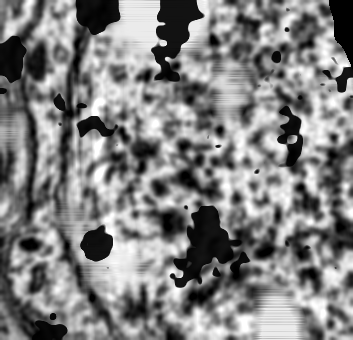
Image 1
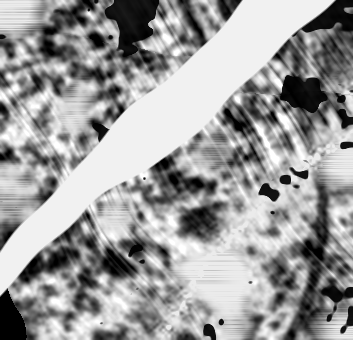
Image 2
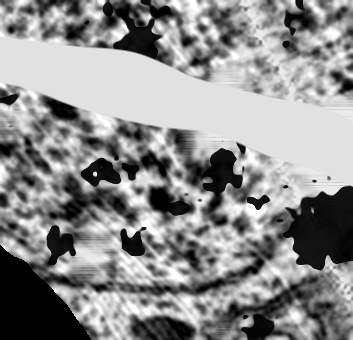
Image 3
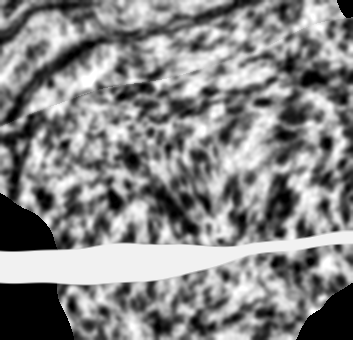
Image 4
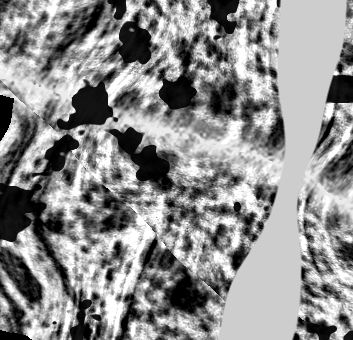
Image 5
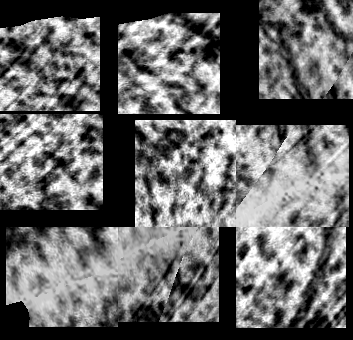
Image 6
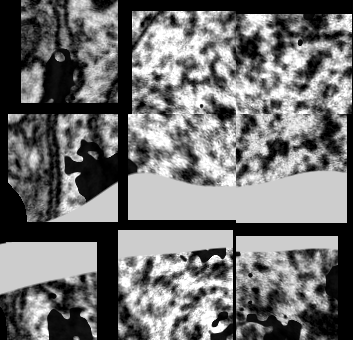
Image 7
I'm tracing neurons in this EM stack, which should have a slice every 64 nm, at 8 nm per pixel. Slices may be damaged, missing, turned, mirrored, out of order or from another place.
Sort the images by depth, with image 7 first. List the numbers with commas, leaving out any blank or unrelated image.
7, 3, 5, 2, 1, 6, 4

